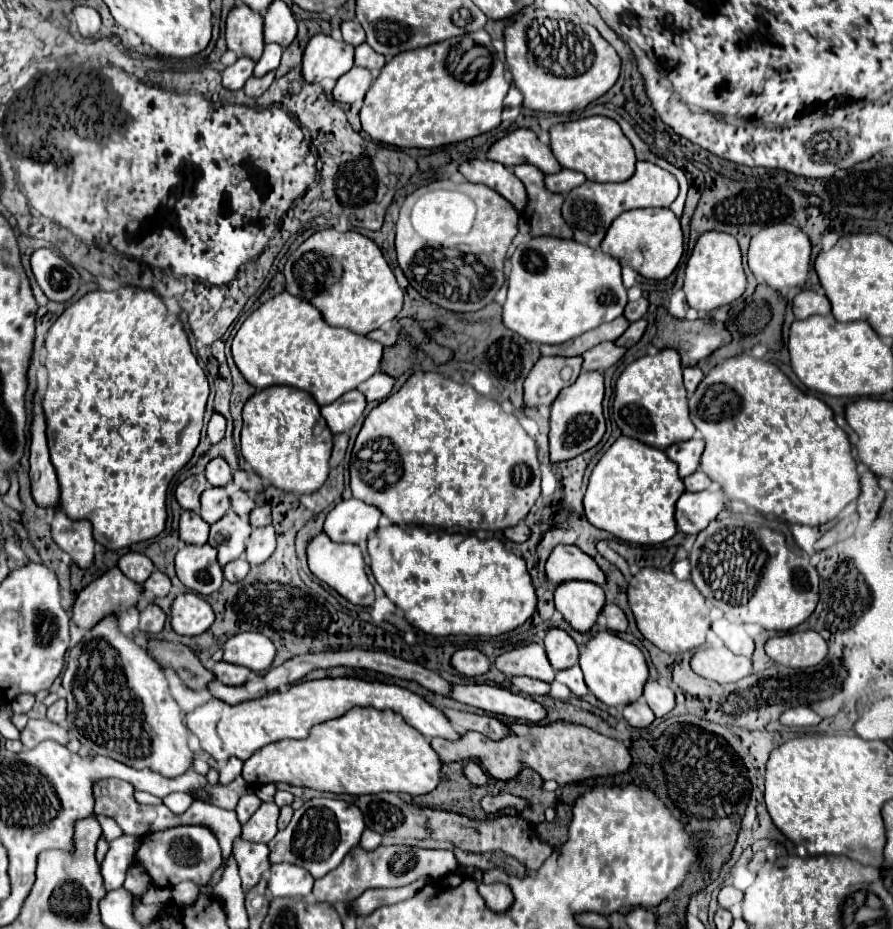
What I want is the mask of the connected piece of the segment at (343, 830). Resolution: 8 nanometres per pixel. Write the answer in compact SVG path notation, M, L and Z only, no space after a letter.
M311 798L299 810L295 810L289 826L275 834L269 846L269 862L289 862L305 868L313 878L321 878L341 864L345 854L359 844L365 822L361 810L345 800Z

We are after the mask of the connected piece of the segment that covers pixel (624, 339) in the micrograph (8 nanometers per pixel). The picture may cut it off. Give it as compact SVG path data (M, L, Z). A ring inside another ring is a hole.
M645 318L633 322L633 324L623 332L623 336L615 340L615 344L617 344L617 346L623 346L623 348L631 348L631 346L635 346L635 344L639 342L639 338L643 336L645 326L647 326L647 320L645 320Z

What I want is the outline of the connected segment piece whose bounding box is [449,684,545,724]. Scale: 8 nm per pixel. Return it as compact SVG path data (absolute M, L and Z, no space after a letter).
M453 684L449 698L475 706L479 710L509 716L511 720L529 720L531 724L545 718L545 708L529 696L515 694L491 684Z

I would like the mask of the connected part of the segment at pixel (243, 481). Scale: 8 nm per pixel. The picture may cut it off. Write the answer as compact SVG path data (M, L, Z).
M237 470L233 474L233 482L245 490L245 492L259 492L263 490L263 484L261 484L261 478L255 474L255 472L245 472L245 470Z

